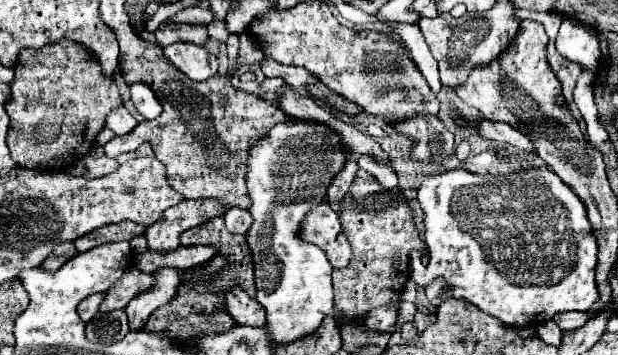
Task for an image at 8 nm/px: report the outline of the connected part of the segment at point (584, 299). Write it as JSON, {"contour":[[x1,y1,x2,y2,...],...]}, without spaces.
{"contour":[[532,168,532,170,524,170,518,174,508,174,508,176,478,176,472,174,468,170,452,170,440,176,430,176,422,180,420,192,418,192,418,202,424,210,424,240,428,244,430,250,430,264,434,264,434,280,442,278,446,284,440,290,438,298,434,300,434,306,438,306,440,302,446,302,448,298,460,298,476,308,480,308,482,312,502,320,504,324,516,326,516,328,524,328,524,326,538,326,542,322,552,320,556,314,560,312,568,312,568,310,590,310,594,302,598,302,600,292,594,280,594,268,596,268,596,254,598,254,598,246,594,240,594,234,588,226,588,218,586,218,586,210,584,204,580,200,576,200,576,194,572,194,572,190,568,190,568,186,550,170,546,168]]}

